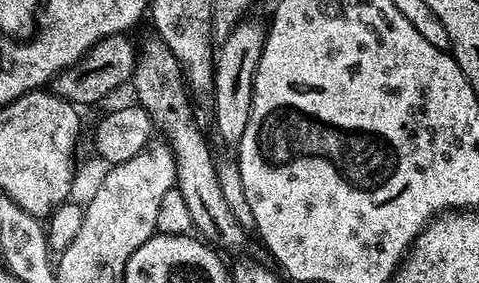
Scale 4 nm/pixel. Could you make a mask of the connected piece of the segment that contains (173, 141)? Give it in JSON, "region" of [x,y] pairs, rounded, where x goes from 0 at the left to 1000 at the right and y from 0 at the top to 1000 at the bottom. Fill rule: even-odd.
{"region":[[[332,134],[315,138],[303,148],[301,170],[296,155],[271,279],[273,304],[284,307],[282,364],[309,392],[332,463],[334,452],[342,463],[340,491],[367,551],[367,664],[388,714],[388,742],[397,742],[403,809],[453,880],[501,876],[516,855],[520,823],[501,795],[497,770],[489,770],[480,728],[472,728],[472,700],[463,700],[455,587],[443,572],[443,537],[415,445],[401,428],[403,357],[384,293],[384,254],[349,155]]]}

